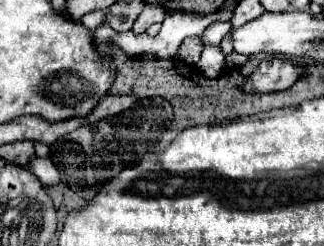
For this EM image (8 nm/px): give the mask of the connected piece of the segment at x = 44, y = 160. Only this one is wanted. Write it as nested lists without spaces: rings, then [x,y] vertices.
[[[35,155],[33,159],[31,159],[31,163],[29,163],[29,171],[33,171],[37,177],[39,177],[39,181],[43,183],[43,185],[47,185],[47,187],[51,187],[51,189],[55,189],[57,185],[59,185],[59,171],[55,169],[55,165],[51,163],[51,159],[49,157],[39,157],[39,155]]]

